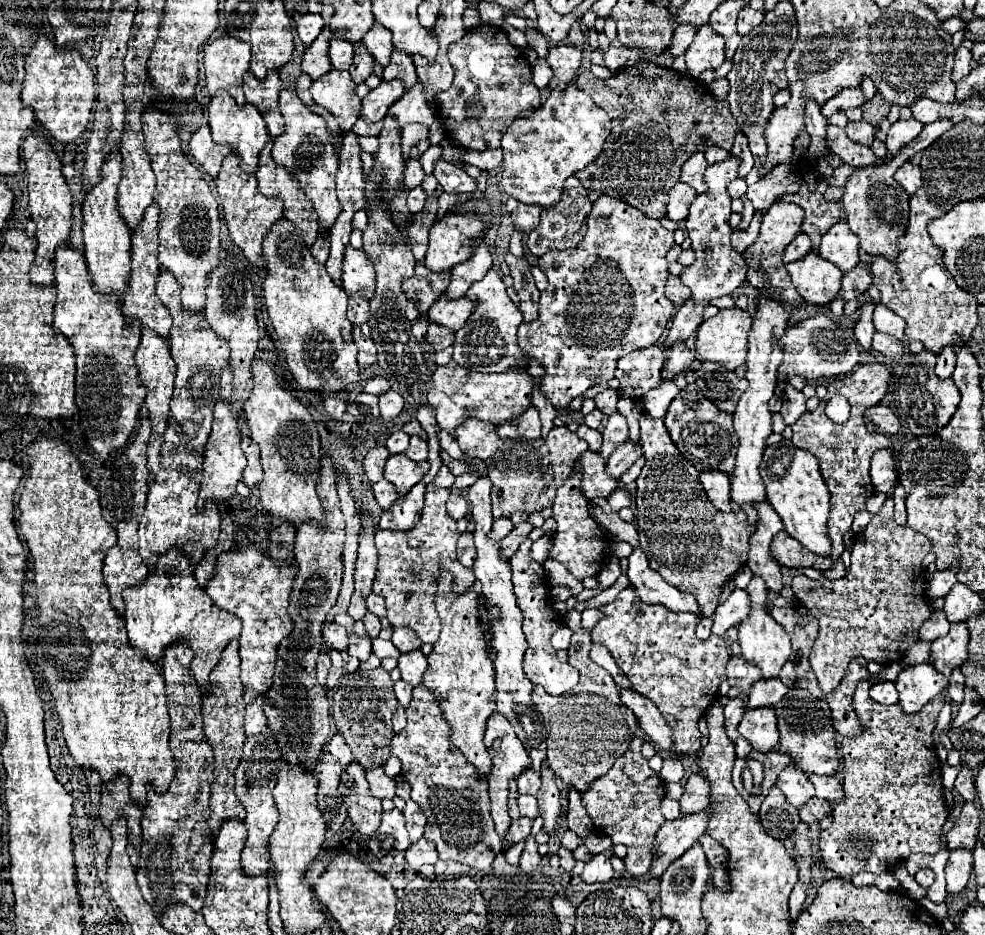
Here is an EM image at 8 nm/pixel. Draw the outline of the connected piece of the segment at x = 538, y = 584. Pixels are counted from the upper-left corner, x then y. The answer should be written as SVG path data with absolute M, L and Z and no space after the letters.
M530 540L522 542L522 546L510 558L514 594L516 594L518 606L520 606L522 614L524 614L524 634L526 634L526 640L528 640L528 650L524 654L524 674L528 676L530 682L544 686L544 690L548 694L560 696L560 694L572 692L572 688L578 684L578 670L574 670L570 664L562 664L556 658L556 650L550 644L552 634L560 626L560 620L556 620L558 614L556 614L552 598L550 598L546 572L542 568L542 564L538 564L536 560L530 558L530 546L532 546Z

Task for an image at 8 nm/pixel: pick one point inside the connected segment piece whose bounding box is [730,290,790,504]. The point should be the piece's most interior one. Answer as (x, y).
(752, 420)

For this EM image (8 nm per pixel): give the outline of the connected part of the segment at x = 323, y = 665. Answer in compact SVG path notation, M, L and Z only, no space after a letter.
M322 652L322 654L318 656L318 660L316 660L316 674L318 674L318 682L320 682L322 686L326 684L328 670L330 670L330 656Z

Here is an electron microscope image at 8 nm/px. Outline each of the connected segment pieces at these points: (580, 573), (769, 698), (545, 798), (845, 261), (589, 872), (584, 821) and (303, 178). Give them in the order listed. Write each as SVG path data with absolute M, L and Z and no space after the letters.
M576 460L574 468L572 468L572 474L558 488L556 500L554 500L554 506L552 506L558 530L556 530L554 540L552 540L550 558L562 562L566 566L566 570L572 576L576 576L578 580L584 580L584 578L596 576L600 572L602 562L604 562L606 540L604 540L604 536L602 536L602 540L598 536L594 536L598 532L598 526L596 526L596 520L588 512L588 498L582 494L580 482L582 482L582 470L580 470L580 462Z
M768 678L768 680L758 680L750 688L748 694L748 706L750 708L760 708L760 706L774 706L778 704L788 692L788 686L782 684L780 678Z
M548 760L542 762L540 778L542 778L542 786L536 794L536 800L538 800L538 806L540 806L540 816L544 818L544 830L548 834L552 834L556 820L558 820L558 814L560 814L560 802L558 802L560 792L558 792L558 786L556 786L556 776L548 766Z
M846 222L834 224L824 236L818 254L836 264L842 272L850 272L858 262L858 238L850 232Z
M610 852L596 854L590 862L586 862L586 868L582 872L582 880L586 884L596 884L596 882L610 882L614 878L614 868L610 864Z
M570 788L570 794L568 794L568 814L566 814L566 822L568 822L568 828L572 832L576 832L582 840L594 830L594 824L590 822L590 816L586 814L586 808L582 806L582 798L580 798L580 792L576 788Z
M282 90L280 92L280 112L286 122L286 130L282 136L274 140L272 158L274 162L286 166L292 176L298 178L300 188L306 192L306 196L312 200L320 230L328 230L334 226L336 216L340 214L340 202L336 198L336 172L338 172L338 154L334 152L334 138L326 132L326 120L314 112L310 112L304 102L298 98L294 90Z

